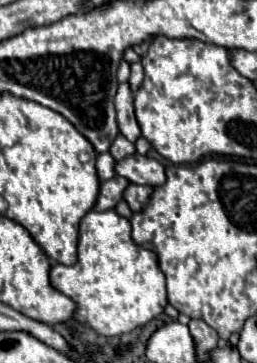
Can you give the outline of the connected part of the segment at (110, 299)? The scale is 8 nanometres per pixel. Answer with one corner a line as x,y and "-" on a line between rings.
115,209
89,211
79,223
79,261
71,267
53,265
51,285
77,303
75,319
99,335
123,335
143,327
163,313
167,305
165,275
157,267
157,255
137,247
131,239
131,223

